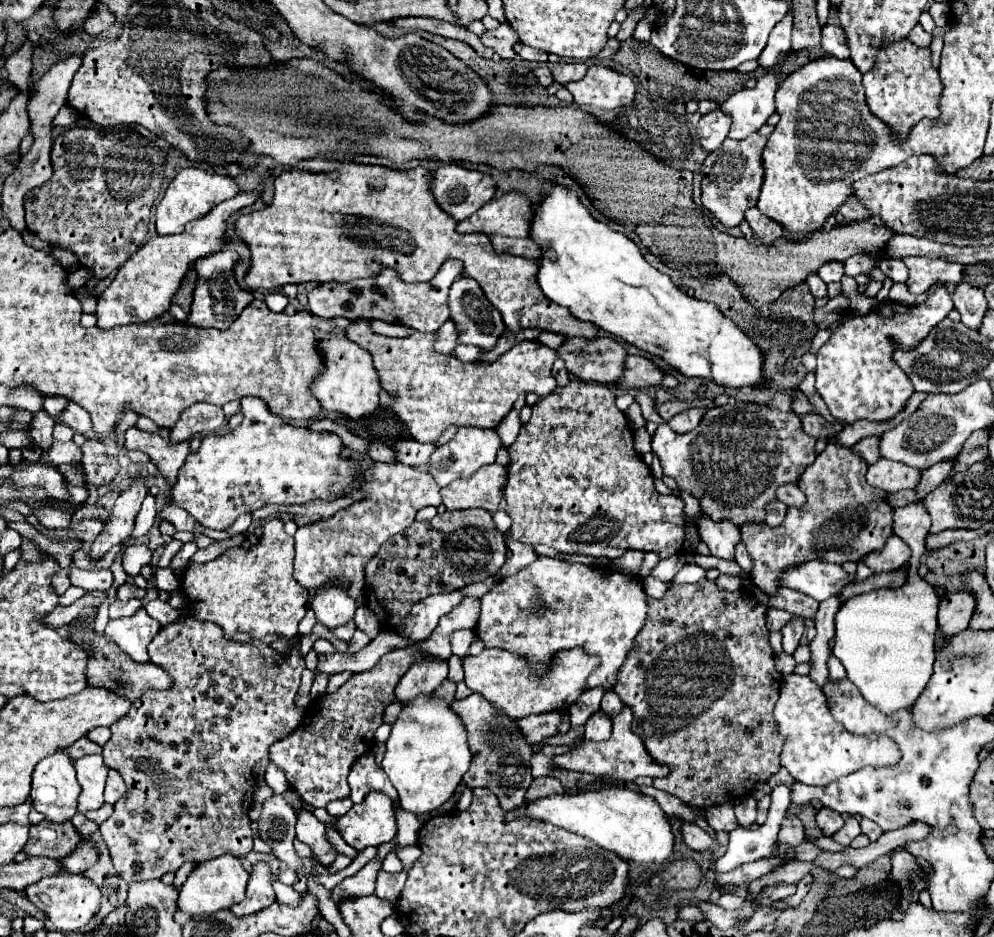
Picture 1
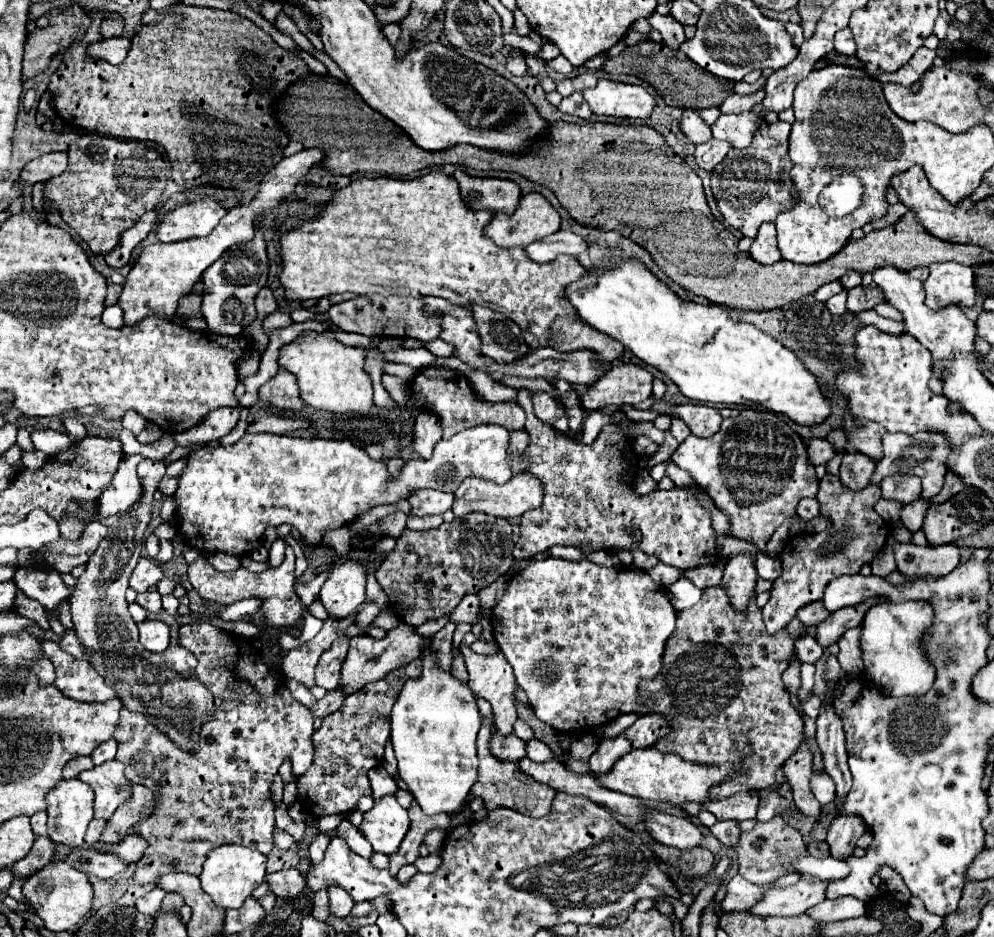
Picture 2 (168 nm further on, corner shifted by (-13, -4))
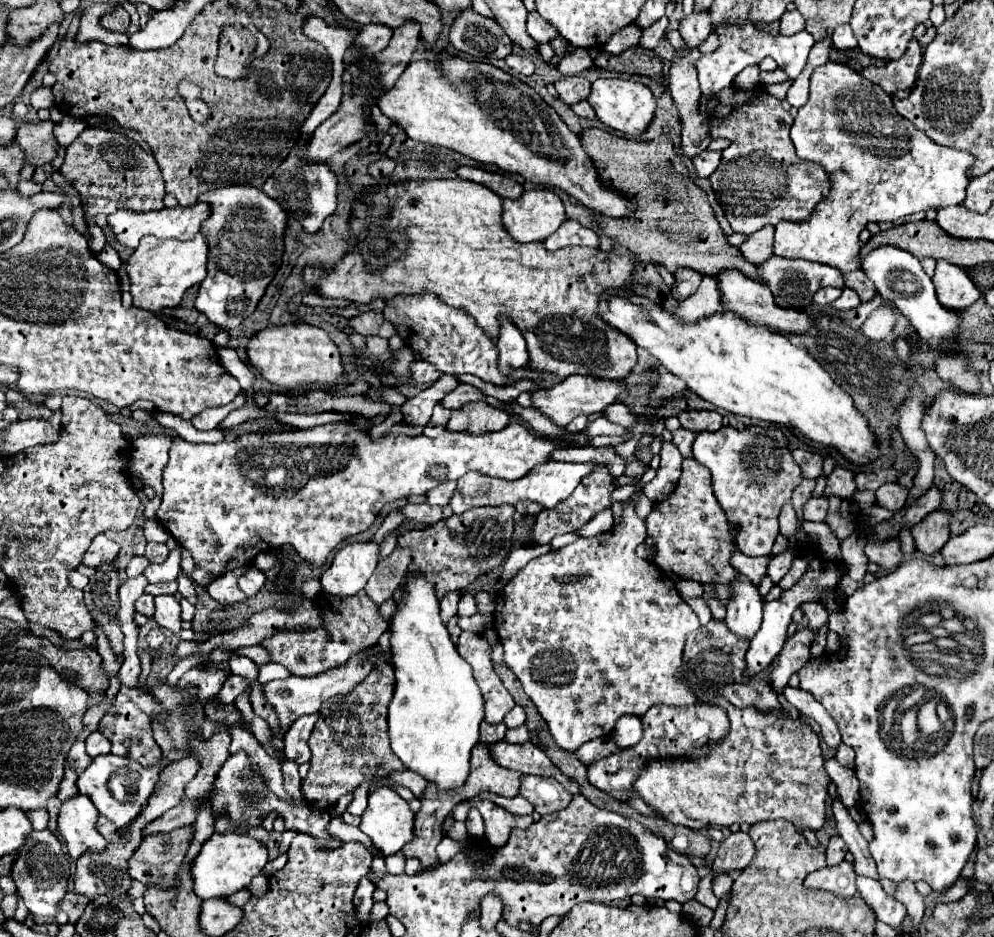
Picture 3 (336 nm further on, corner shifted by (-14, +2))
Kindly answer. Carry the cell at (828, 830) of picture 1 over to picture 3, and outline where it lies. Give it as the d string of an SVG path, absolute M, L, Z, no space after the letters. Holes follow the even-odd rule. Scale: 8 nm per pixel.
M832 836L830 838L830 844L826 846L826 864L828 866L836 866L844 860L844 854L846 854L846 844L840 836Z

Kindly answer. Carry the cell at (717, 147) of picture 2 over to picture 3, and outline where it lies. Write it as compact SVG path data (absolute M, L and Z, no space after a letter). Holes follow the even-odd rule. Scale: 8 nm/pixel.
M702 152L700 156L696 156L694 160L692 160L692 164L694 164L694 174L696 174L696 178L710 178L710 174L718 168L718 164L720 164L720 156L722 152Z

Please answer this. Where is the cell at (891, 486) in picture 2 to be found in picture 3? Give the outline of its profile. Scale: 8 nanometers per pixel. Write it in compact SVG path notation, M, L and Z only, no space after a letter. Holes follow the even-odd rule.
M888 482L888 484L880 486L880 490L876 492L876 504L880 504L882 508L888 508L892 512L898 512L906 504L906 490L902 486L898 486L896 482Z

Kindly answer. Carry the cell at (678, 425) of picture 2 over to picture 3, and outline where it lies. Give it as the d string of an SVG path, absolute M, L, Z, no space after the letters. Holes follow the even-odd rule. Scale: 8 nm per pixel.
M678 428L678 430L672 432L672 434L674 434L674 440L672 440L672 442L674 442L676 448L680 450L682 458L692 458L692 454L690 454L690 446L692 446L696 434L690 432L690 430L684 430L684 428Z

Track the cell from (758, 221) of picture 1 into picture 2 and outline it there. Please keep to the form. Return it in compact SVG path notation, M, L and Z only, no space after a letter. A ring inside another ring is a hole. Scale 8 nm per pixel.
M773 222L761 224L749 254L759 264L775 264L775 262L781 260L781 254L777 252L777 234L775 234L775 224Z

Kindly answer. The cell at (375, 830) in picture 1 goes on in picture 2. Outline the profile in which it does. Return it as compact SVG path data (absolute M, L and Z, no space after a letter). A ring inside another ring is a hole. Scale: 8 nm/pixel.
M383 796L375 800L375 806L369 812L363 814L359 830L371 842L375 852L393 854L399 850L409 830L407 810L395 796Z

